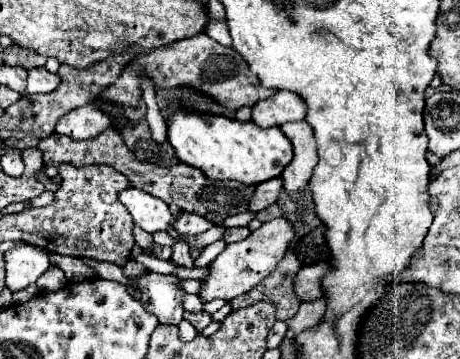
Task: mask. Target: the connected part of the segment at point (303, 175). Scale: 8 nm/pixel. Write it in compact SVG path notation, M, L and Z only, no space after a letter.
M298 121L298 123L284 123L282 131L290 139L290 143L294 145L294 157L282 171L284 189L292 197L298 197L298 193L310 181L312 171L318 161L314 129L310 127L308 121Z

